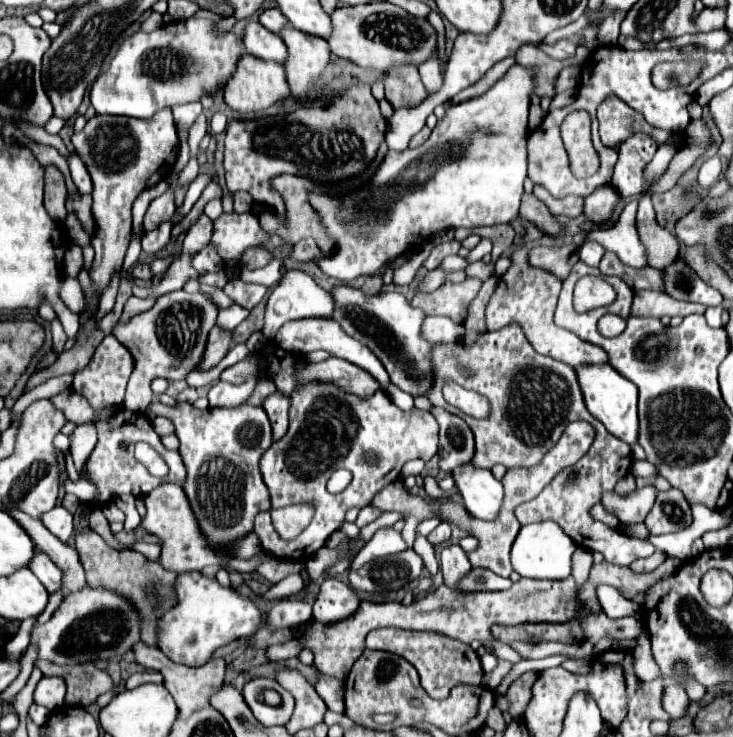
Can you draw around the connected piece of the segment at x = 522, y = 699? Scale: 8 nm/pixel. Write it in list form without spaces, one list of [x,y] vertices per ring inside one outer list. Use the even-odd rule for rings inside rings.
[[[526,671],[522,673],[508,689],[506,697],[512,701],[512,707],[510,707],[510,715],[518,715],[522,713],[524,705],[528,703],[528,699],[532,697],[532,683],[536,681],[536,671]]]

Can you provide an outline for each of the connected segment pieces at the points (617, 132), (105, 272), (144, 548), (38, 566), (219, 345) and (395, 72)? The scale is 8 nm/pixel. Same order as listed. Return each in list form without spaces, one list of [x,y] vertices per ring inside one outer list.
[[[608,97],[598,105],[598,121],[602,143],[608,147],[626,141],[636,131],[652,133],[652,127],[648,127],[642,115],[632,111],[632,107],[628,107],[618,97]]]
[[[170,109],[158,111],[152,119],[94,115],[80,133],[72,135],[72,145],[84,161],[92,183],[92,217],[96,223],[92,247],[96,251],[90,277],[98,283],[98,293],[108,285],[112,273],[122,267],[124,253],[132,235],[132,203],[134,199],[160,183],[172,171],[178,153],[178,135]]]
[[[138,541],[138,543],[134,543],[134,545],[132,545],[132,549],[136,549],[136,551],[144,553],[144,555],[146,555],[150,561],[156,561],[156,559],[158,559],[158,555],[160,555],[160,547],[158,547],[158,545],[144,543],[144,541]]]
[[[38,553],[32,563],[30,563],[30,569],[32,573],[42,581],[42,585],[48,589],[48,593],[56,593],[56,591],[62,591],[64,595],[68,593],[68,589],[62,585],[62,571],[48,559],[46,553]]]
[[[218,325],[210,331],[206,353],[204,353],[204,361],[200,363],[200,371],[216,367],[226,357],[228,349],[230,349],[230,343],[232,343],[232,337],[234,337],[234,331],[222,329]]]
[[[396,67],[388,71],[384,85],[386,99],[396,111],[404,107],[418,107],[428,97],[416,67]]]

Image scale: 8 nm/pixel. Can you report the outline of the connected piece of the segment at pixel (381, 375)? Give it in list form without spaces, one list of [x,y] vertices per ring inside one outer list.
[[[300,319],[300,321],[290,321],[290,323],[284,323],[284,327],[276,333],[276,343],[288,351],[288,353],[294,353],[294,355],[308,355],[312,351],[328,351],[332,357],[340,357],[344,361],[350,361],[354,365],[358,365],[360,369],[368,371],[378,383],[380,383],[380,389],[382,391],[388,391],[388,385],[390,385],[390,379],[388,379],[388,373],[386,369],[382,367],[382,363],[376,359],[376,355],[364,347],[360,341],[352,339],[350,335],[346,335],[342,331],[342,327],[332,321],[332,319]]]

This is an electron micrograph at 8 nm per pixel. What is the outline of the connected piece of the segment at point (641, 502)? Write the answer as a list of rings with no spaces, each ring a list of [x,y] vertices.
[[[648,485],[644,489],[636,489],[628,497],[618,497],[616,491],[606,493],[602,503],[610,511],[614,511],[622,523],[638,523],[644,521],[644,515],[648,515],[648,511],[652,509],[652,503],[656,503],[656,495],[658,491],[652,485]]]

